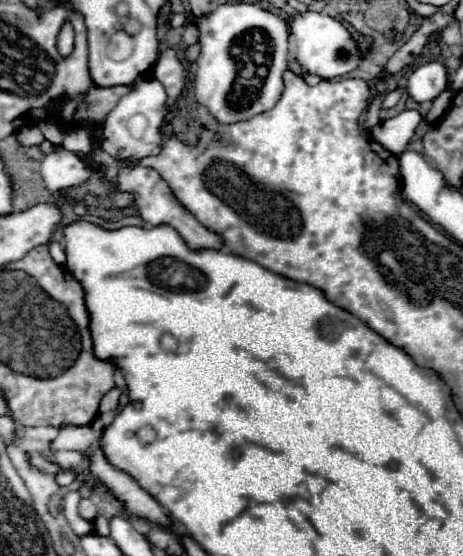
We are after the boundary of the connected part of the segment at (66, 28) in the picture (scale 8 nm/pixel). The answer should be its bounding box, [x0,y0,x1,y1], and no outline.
[57,22,75,58]

